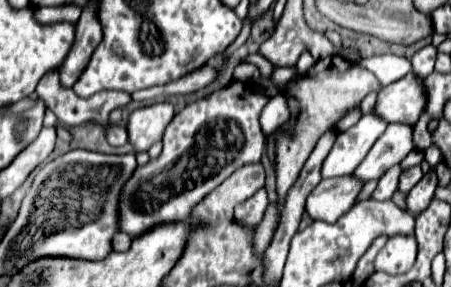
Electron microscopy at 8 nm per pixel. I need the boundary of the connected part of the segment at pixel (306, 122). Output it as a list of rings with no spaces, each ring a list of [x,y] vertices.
[[[329,56],[313,64],[313,68],[301,76],[297,74],[297,80],[289,84],[285,90],[285,96],[289,100],[289,110],[291,110],[291,120],[283,124],[279,130],[291,132],[291,136],[281,134],[277,138],[277,210],[283,212],[285,208],[285,198],[295,180],[299,178],[299,172],[309,158],[317,138],[335,122],[339,122],[349,110],[357,108],[361,104],[361,98],[365,98],[371,92],[381,92],[379,80],[363,70],[361,66],[339,58],[339,56]]]

